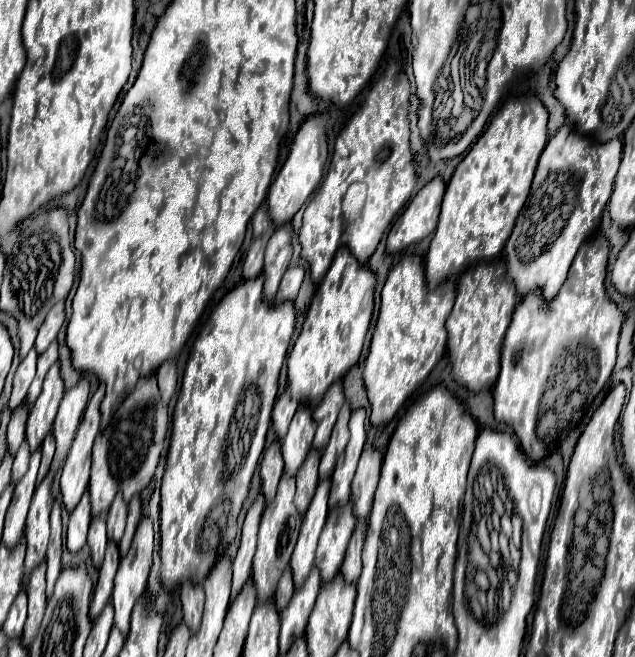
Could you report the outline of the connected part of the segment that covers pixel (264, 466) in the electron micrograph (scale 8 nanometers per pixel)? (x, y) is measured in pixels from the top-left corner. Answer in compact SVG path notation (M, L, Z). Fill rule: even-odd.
M276 439L264 453L262 463L260 463L260 475L262 475L262 493L266 497L266 503L270 503L276 495L278 481L284 473L284 461L280 453L280 441Z

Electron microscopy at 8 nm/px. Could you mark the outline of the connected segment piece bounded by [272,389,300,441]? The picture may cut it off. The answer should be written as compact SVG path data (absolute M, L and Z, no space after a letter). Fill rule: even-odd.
M286 389L274 403L274 409L272 409L272 427L278 435L278 439L282 441L286 437L286 431L288 431L288 425L292 421L292 415L294 411L298 409L298 401L292 399L290 395L290 389Z

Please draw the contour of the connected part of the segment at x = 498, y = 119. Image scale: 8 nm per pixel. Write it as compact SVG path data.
M532 95L532 99L528 101L508 101L494 113L486 131L472 145L468 155L458 163L446 187L440 221L426 255L428 285L438 285L446 277L460 273L474 259L494 259L502 251L506 239L512 233L514 221L528 197L538 157L548 141L546 121L548 121L548 111L544 109L542 101L536 95Z

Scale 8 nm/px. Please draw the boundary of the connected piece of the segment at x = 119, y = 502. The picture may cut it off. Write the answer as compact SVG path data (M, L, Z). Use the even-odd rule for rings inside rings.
M118 493L108 511L108 537L112 541L120 541L124 527L126 527L126 503L122 499L122 493Z

